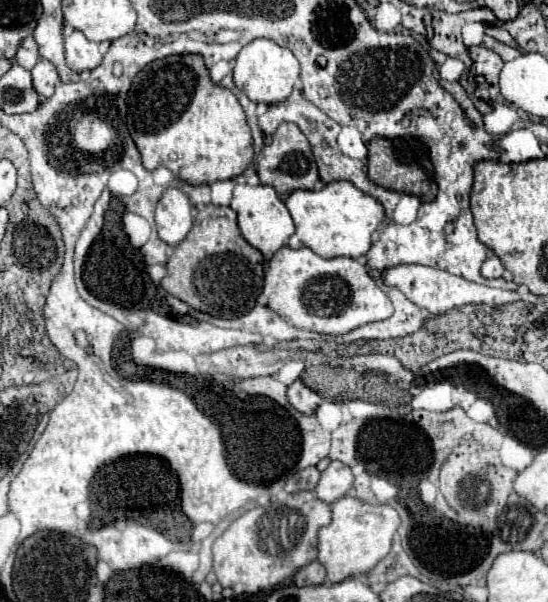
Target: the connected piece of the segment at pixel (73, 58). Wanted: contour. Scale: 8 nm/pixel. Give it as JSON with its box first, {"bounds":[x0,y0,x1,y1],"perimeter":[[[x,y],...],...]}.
{"bounds":[64,31,102,71],"perimeter":[[[70,31],[64,39],[64,47],[66,47],[66,63],[70,69],[74,71],[84,71],[84,69],[96,69],[102,61],[102,53],[100,53],[100,45],[96,41],[88,41],[84,37],[84,33],[80,31]]]}

